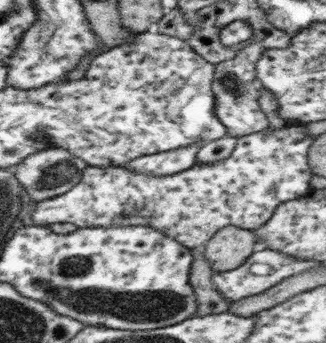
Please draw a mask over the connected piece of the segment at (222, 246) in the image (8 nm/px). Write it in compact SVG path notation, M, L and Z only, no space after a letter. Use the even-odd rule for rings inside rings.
M236 226L217 229L204 243L204 254L214 273L234 269L254 250L256 243L253 232Z

